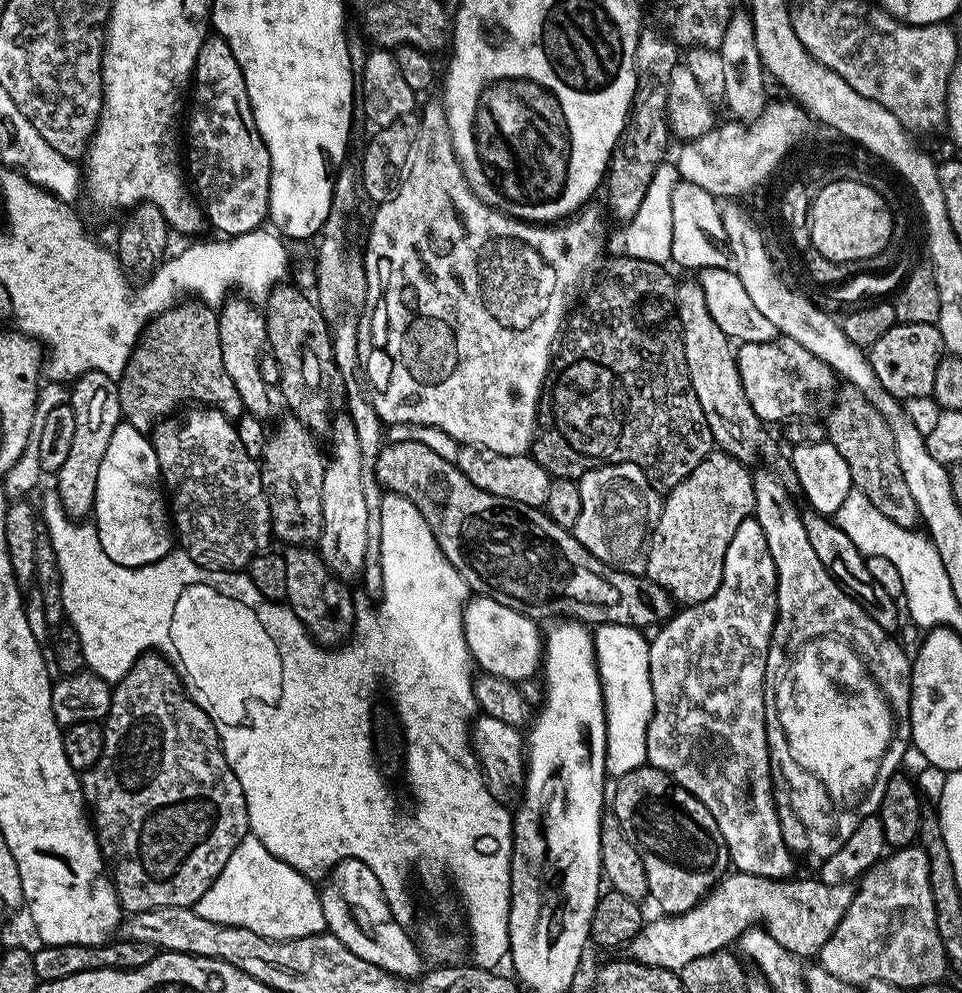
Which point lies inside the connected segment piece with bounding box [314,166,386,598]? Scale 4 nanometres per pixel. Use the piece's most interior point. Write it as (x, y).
(340, 279)

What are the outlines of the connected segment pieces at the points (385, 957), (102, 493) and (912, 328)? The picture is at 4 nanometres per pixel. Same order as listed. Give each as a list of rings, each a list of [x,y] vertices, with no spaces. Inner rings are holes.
[[[339,860],[332,865],[326,879],[324,888],[322,884],[319,889],[325,929],[338,938],[346,950],[358,954],[358,958],[366,958],[366,962],[374,962],[374,966],[395,976],[419,977],[422,953],[417,941],[413,937],[411,940],[407,930],[396,921],[393,905],[382,895],[382,881],[374,878],[372,871],[357,860]]]
[[[123,422],[114,430],[106,446],[106,455],[102,457],[102,466],[98,469],[94,523],[102,550],[106,550],[111,560],[127,568],[141,568],[147,564],[153,564],[173,551],[174,528],[170,523],[166,496],[162,491],[162,477],[156,451],[151,439],[145,433]]]
[[[895,324],[874,346],[867,349],[868,361],[872,364],[878,382],[895,400],[905,401],[910,398],[931,396],[934,390],[934,370],[938,368],[944,343],[940,329],[935,324]]]

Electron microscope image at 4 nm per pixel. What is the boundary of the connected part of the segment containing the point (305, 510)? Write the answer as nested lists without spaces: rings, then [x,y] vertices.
[[[285,415],[285,420],[268,437],[264,455],[259,461],[264,493],[268,495],[268,509],[272,515],[272,535],[284,546],[308,546],[320,539],[322,526],[322,478],[326,458],[316,446],[317,437],[297,416]]]

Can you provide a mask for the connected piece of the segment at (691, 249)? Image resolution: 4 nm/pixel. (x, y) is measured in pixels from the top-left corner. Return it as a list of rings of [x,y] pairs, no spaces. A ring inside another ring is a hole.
[[[680,180],[676,185],[672,187],[672,193],[670,194],[670,214],[672,215],[672,258],[671,263],[681,264],[684,268],[693,268],[693,270],[699,270],[706,267],[718,267],[723,265],[726,260],[726,252],[722,245],[725,243],[724,227],[722,226],[722,218],[720,217],[720,204],[717,197],[710,195],[706,190],[702,190],[702,186],[694,186],[690,182]]]

